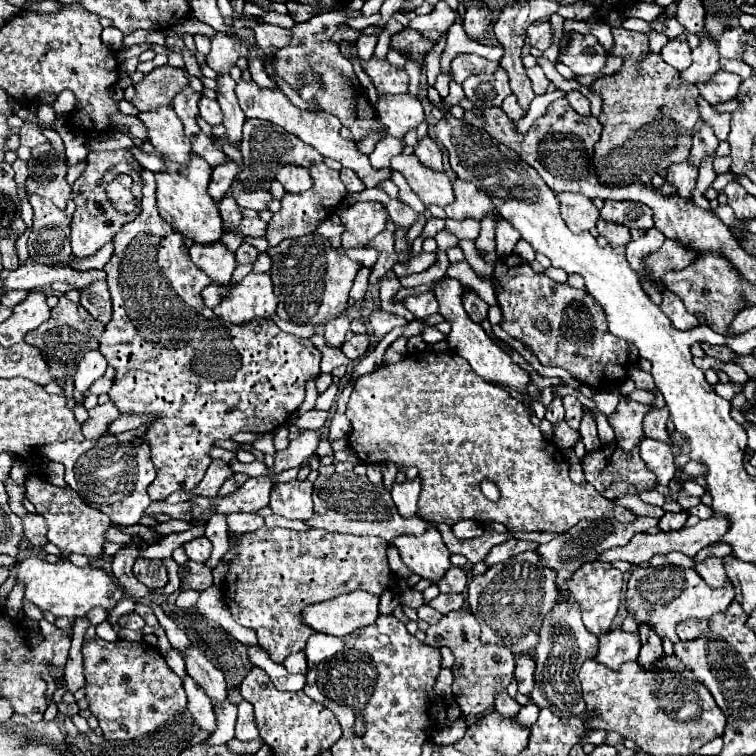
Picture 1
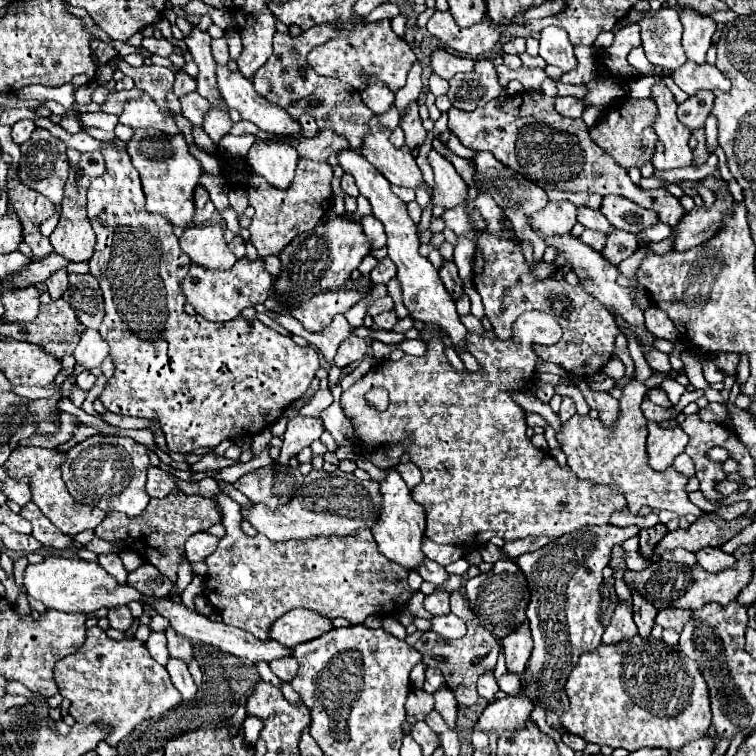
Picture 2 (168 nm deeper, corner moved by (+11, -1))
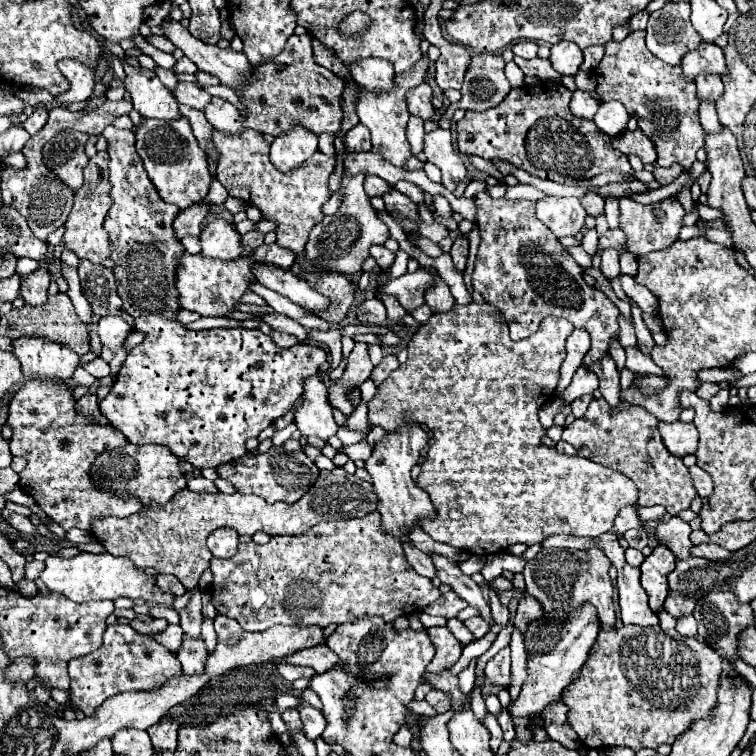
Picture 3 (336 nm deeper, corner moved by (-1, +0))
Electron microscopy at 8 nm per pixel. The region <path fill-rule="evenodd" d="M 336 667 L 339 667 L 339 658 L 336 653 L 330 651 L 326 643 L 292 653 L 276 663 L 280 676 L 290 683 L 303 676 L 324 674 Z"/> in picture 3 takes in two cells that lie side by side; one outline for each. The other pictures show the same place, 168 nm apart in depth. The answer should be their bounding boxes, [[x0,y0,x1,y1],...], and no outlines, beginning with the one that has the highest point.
[[282,643,339,674],[276,660,315,683]]

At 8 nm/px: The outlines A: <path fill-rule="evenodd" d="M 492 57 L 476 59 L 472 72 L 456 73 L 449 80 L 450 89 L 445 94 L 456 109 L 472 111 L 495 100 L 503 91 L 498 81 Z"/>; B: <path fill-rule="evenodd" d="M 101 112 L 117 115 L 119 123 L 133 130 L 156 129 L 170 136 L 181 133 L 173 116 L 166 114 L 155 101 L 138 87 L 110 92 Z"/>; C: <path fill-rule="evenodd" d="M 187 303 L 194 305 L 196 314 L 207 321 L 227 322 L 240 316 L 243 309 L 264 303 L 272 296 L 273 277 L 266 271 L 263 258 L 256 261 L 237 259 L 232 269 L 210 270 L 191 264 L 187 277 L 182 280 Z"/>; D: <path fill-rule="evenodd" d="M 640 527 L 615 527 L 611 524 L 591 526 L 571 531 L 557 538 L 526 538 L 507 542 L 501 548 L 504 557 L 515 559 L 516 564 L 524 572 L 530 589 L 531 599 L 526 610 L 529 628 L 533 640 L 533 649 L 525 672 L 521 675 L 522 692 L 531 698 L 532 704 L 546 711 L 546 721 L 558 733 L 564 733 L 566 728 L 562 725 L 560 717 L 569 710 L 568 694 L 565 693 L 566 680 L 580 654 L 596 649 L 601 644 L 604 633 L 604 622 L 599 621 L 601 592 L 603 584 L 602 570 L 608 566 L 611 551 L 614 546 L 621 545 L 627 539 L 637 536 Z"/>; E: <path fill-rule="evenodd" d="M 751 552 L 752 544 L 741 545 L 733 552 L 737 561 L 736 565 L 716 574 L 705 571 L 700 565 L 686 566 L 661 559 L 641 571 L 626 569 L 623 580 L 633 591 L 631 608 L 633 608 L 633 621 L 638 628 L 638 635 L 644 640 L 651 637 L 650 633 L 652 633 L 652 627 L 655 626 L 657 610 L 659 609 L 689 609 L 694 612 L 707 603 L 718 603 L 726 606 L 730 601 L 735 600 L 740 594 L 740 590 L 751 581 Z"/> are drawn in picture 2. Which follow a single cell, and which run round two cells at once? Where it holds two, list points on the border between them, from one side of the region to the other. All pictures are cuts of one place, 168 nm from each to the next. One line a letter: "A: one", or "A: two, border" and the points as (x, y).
A: one
B: two, border (145, 94), (140, 97), (131, 98), (123, 106), (119, 116)
C: one
D: two, border (553, 539), (536, 550), (522, 553), (515, 560)
E: two, border (633, 592), (635, 590), (657, 609)

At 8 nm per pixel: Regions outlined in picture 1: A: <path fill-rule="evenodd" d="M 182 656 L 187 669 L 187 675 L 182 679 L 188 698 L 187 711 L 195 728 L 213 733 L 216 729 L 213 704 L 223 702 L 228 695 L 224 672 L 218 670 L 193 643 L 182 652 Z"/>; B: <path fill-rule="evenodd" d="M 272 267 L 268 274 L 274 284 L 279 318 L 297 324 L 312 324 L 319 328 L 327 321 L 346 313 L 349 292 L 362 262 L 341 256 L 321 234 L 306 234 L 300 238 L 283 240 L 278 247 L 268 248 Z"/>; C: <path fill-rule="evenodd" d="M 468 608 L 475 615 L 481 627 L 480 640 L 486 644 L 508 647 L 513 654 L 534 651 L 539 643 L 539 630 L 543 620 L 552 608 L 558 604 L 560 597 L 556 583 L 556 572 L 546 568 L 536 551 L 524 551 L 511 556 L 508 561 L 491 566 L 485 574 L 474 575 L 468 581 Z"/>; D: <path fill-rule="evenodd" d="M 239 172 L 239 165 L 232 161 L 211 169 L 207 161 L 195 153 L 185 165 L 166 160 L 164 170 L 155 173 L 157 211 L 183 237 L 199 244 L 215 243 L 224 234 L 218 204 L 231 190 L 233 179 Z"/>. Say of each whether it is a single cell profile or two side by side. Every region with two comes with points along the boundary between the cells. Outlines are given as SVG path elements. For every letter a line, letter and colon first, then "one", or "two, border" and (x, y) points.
A: two, border (187, 675), (204, 690), (213, 703)
B: one
C: one
D: two, border (213, 169), (207, 186), (207, 192), (217, 204)

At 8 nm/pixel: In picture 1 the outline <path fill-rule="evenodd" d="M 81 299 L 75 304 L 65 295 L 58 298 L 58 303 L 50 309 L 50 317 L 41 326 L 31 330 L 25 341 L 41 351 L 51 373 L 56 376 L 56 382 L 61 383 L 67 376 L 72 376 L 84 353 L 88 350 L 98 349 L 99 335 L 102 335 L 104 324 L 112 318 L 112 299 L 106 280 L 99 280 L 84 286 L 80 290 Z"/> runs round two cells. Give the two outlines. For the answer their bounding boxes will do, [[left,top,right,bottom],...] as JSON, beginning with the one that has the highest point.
[[79,280,112,324],[25,295,104,383]]

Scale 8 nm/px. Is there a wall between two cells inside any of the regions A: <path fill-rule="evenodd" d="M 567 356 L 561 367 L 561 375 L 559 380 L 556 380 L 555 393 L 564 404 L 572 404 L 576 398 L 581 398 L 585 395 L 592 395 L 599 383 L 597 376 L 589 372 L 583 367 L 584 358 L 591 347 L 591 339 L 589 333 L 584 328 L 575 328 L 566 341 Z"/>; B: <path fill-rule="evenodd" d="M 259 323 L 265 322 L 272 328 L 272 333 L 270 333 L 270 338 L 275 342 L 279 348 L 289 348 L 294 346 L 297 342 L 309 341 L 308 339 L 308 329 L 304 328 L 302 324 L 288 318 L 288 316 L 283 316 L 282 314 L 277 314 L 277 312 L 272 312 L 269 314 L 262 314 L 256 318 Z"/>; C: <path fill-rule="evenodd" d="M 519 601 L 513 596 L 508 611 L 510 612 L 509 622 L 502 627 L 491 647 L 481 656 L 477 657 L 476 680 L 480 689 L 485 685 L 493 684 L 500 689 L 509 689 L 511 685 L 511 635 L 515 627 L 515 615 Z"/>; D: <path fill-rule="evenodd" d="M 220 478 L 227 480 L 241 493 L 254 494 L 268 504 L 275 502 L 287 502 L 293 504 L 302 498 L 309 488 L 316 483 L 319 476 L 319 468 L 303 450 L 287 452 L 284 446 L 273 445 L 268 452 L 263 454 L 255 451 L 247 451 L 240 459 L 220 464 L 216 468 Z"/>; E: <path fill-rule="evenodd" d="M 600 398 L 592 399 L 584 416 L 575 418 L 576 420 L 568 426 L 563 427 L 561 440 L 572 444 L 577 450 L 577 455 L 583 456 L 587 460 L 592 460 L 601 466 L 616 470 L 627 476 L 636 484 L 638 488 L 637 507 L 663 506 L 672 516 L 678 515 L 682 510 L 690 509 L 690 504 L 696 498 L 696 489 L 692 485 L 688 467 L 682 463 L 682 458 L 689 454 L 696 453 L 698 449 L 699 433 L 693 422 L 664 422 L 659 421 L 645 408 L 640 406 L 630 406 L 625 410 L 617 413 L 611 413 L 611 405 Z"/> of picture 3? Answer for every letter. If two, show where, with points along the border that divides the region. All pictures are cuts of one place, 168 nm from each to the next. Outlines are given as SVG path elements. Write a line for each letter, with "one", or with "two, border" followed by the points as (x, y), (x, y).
A: two, border (582, 365), (573, 373), (569, 383), (556, 394)
B: two, border (272, 331), (278, 330), (291, 333), (299, 341)
C: two, border (508, 646), (502, 647), (485, 664), (483, 671), (484, 678), (487, 681)
D: one
E: two, border (659, 421), (657, 428), (664, 446), (680, 459)

